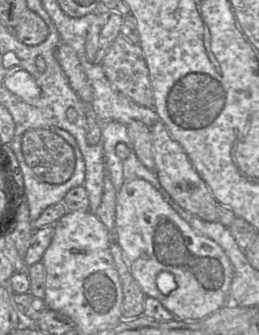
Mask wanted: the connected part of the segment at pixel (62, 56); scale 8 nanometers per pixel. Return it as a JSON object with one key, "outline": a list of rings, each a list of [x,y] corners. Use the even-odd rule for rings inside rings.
{"outline":[[[61,42],[56,49],[56,58],[74,92],[83,102],[91,103],[93,90],[73,48]]]}

